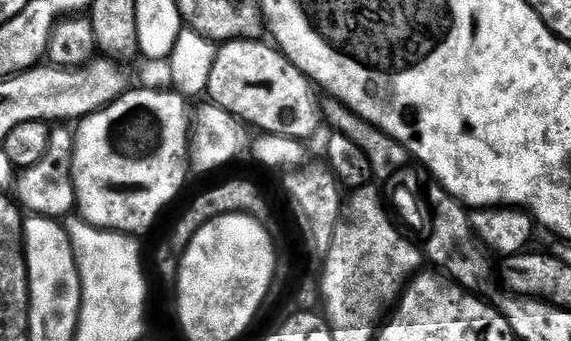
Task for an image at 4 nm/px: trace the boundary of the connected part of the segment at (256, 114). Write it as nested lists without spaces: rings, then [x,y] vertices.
[[[238,40],[226,42],[216,51],[213,67],[210,70],[210,80],[207,94],[213,98],[212,105],[223,108],[228,114],[234,114],[242,123],[250,127],[258,126],[258,131],[266,134],[277,134],[298,140],[306,140],[322,125],[323,114],[319,109],[319,100],[313,95],[314,83],[306,78],[299,68],[287,64],[287,59],[276,45],[264,46],[261,40]]]

